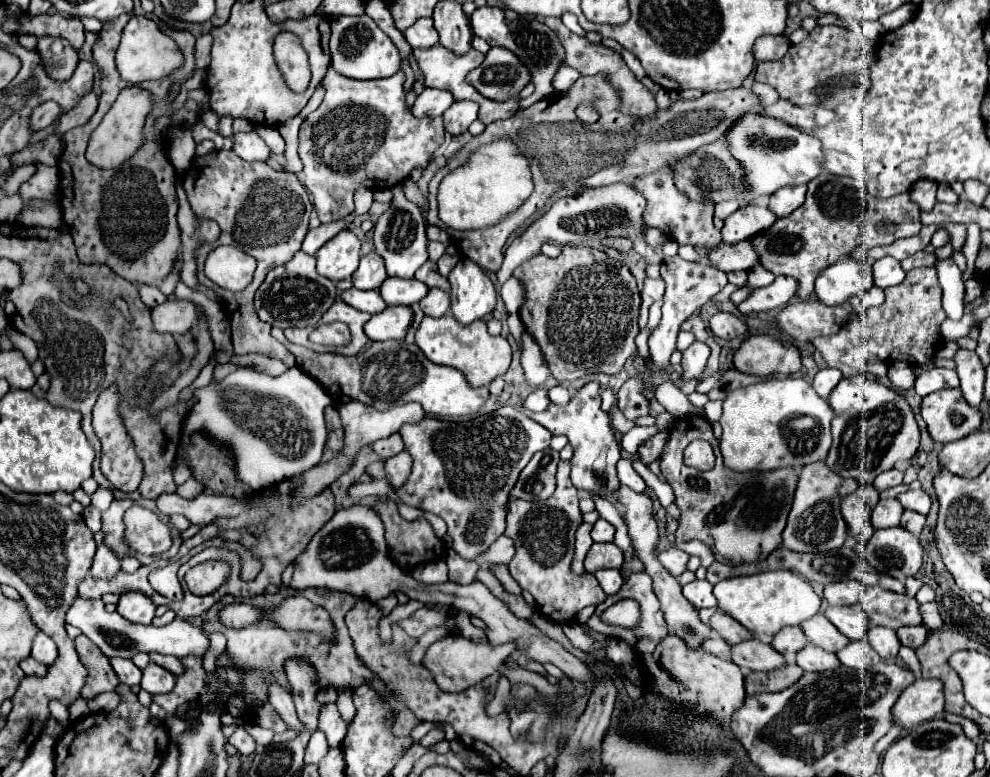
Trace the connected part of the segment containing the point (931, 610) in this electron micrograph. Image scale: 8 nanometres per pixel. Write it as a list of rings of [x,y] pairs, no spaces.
[[[923,603],[921,615],[923,615],[923,623],[927,629],[941,629],[943,627],[943,619],[939,615],[937,603]]]

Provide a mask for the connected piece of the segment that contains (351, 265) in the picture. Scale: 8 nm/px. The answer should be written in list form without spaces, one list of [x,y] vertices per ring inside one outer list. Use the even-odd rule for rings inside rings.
[[[349,229],[341,231],[315,253],[317,273],[331,281],[351,279],[351,275],[359,267],[359,249],[359,239]]]

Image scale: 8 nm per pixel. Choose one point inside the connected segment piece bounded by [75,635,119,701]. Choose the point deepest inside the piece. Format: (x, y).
(101, 678)

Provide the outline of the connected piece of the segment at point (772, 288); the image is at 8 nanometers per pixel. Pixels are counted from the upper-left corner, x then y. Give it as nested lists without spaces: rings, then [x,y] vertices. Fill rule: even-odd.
[[[779,275],[775,277],[775,281],[767,287],[755,289],[743,303],[737,305],[741,315],[749,315],[749,313],[761,313],[761,311],[771,311],[777,307],[783,307],[785,303],[789,303],[795,295],[795,279]]]

